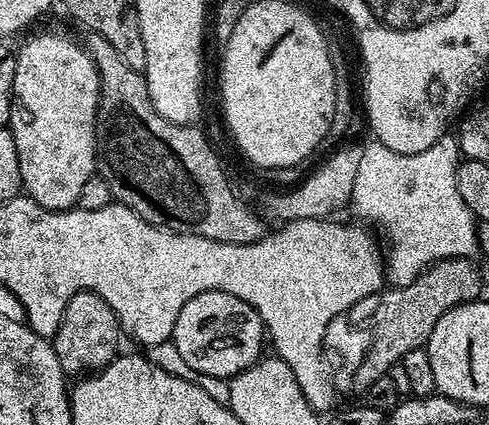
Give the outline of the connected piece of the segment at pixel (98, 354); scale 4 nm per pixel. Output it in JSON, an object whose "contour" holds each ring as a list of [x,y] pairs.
{"contour":[[[78,292],[73,294],[73,298],[69,298],[65,306],[53,343],[64,373],[91,374],[114,359],[119,336],[121,337],[119,322],[115,319],[111,307],[105,302],[105,298],[101,298],[95,292]]]}

